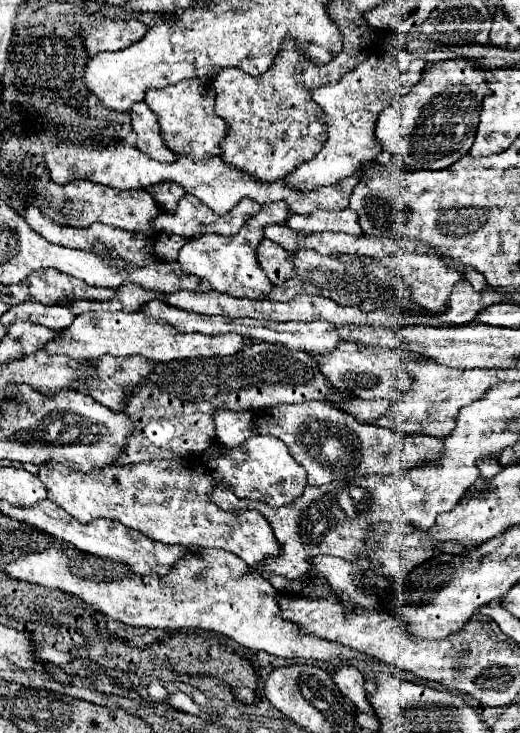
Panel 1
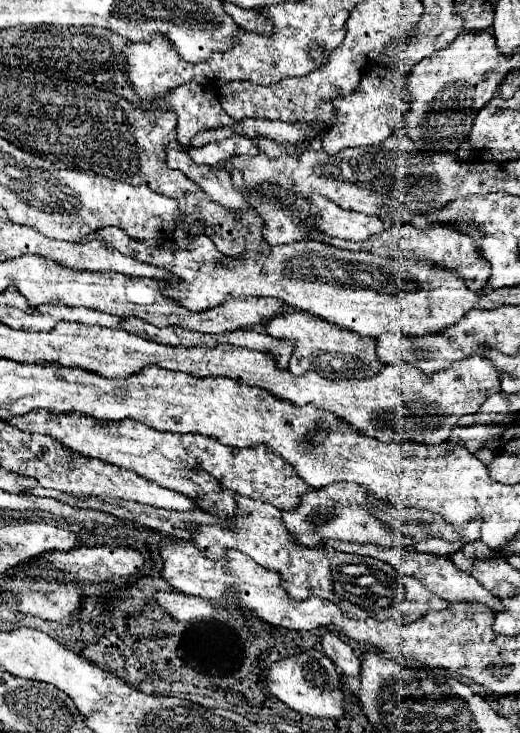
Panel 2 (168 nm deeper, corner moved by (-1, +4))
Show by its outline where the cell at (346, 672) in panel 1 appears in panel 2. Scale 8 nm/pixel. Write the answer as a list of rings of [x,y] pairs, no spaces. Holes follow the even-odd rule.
[[[323,632],[321,634],[321,648],[323,652],[335,662],[335,666],[347,676],[359,676],[361,662],[355,656],[353,648],[337,634],[337,632]]]

